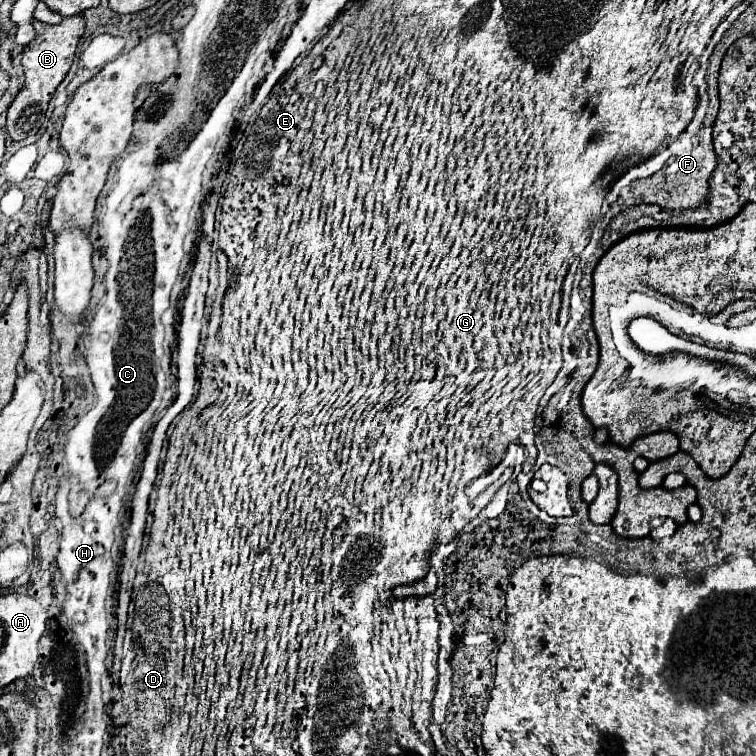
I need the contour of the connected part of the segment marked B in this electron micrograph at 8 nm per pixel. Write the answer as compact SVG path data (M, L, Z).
M75 15L69 19L63 19L59 25L47 25L47 23L37 23L35 25L37 39L27 45L23 53L23 69L25 69L25 83L15 101L11 103L7 111L7 133L13 141L23 141L27 137L33 137L41 131L41 125L45 121L47 105L51 101L51 95L59 87L59 83L65 79L67 71L71 69L75 61L75 51L79 45L79 39L85 33L85 21Z

